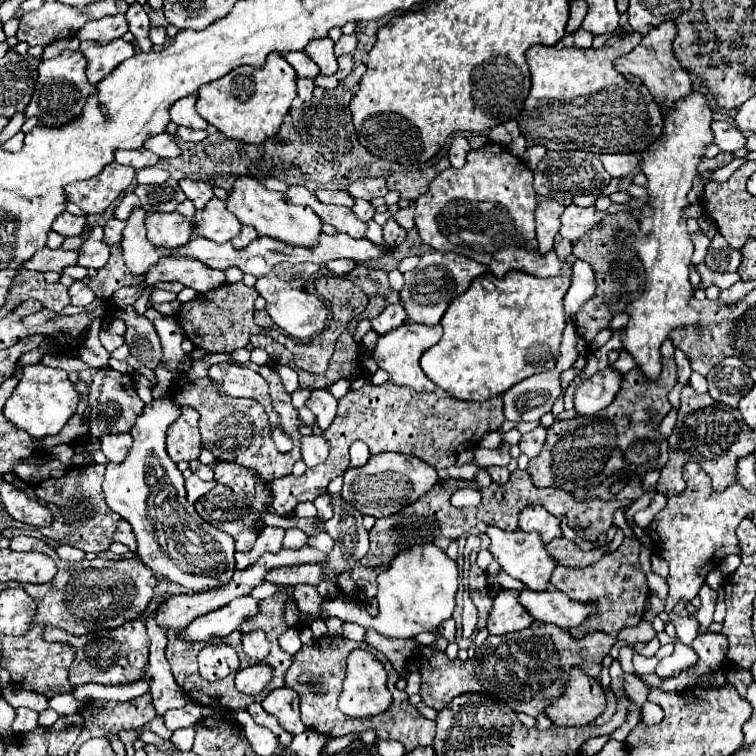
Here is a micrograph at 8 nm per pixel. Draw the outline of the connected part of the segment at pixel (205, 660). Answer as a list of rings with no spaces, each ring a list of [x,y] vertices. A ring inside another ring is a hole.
[[[209,644],[199,652],[199,674],[205,680],[223,680],[235,670],[239,670],[239,658],[229,644]]]

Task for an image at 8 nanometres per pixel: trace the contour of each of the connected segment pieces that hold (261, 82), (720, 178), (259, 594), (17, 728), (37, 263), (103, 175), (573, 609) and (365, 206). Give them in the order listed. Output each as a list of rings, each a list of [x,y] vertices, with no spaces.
[[[269,54],[261,68],[239,66],[217,82],[205,84],[197,92],[197,112],[227,138],[235,138],[247,144],[263,142],[279,132],[285,114],[291,108],[295,92],[297,74],[285,62],[281,54]]]
[[[745,158],[733,159],[732,162],[730,162],[728,165],[718,168],[713,172],[713,180],[716,182],[723,182],[728,180],[729,177],[745,162]]]
[[[263,582],[261,585],[254,588],[254,591],[251,592],[251,596],[256,600],[263,600],[263,598],[269,598],[269,596],[273,596],[273,592],[275,592],[277,588],[279,588],[277,584]]]
[[[17,708],[17,718],[13,722],[13,732],[15,734],[25,734],[33,732],[37,728],[37,712],[29,708]]]
[[[41,248],[31,260],[25,260],[23,262],[23,268],[25,270],[37,270],[37,272],[63,272],[65,266],[73,266],[77,264],[77,252],[75,250],[63,250],[63,248],[57,248],[57,250],[49,250],[49,248]]]
[[[117,162],[107,164],[97,176],[67,186],[69,202],[81,206],[87,214],[103,214],[113,200],[125,192],[135,180],[135,170]]]
[[[525,588],[519,592],[519,602],[535,620],[557,624],[563,630],[579,626],[581,620],[597,611],[595,602],[581,604],[559,590],[535,592]]]
[[[355,200],[355,206],[353,206],[351,210],[353,210],[353,214],[355,214],[357,218],[361,218],[363,222],[373,220],[373,214],[375,214],[375,208],[373,208],[369,202],[361,202],[361,200]]]

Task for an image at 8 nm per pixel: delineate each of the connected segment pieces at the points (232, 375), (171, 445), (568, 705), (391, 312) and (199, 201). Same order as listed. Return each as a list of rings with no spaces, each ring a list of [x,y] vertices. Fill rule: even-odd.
[[[221,362],[221,364],[211,366],[209,374],[221,394],[229,394],[229,396],[237,396],[237,398],[253,398],[261,406],[273,408],[271,396],[269,396],[269,386],[257,372],[253,372],[245,366]]]
[[[183,406],[181,418],[169,426],[167,430],[167,452],[173,462],[181,460],[195,460],[201,452],[201,438],[199,438],[199,414],[193,408]]]
[[[573,668],[565,692],[545,708],[555,726],[585,726],[605,710],[605,688],[583,670]]]
[[[391,304],[391,306],[387,306],[377,318],[373,318],[371,324],[373,324],[373,330],[375,330],[377,334],[385,334],[387,330],[393,330],[393,328],[401,326],[401,324],[405,324],[407,320],[409,320],[409,318],[407,318],[405,308],[403,308],[401,304]]]
[[[183,178],[179,180],[181,190],[185,192],[185,196],[193,202],[193,206],[197,210],[205,208],[205,204],[213,198],[213,186],[209,182],[201,182],[201,180],[191,180],[191,178]]]

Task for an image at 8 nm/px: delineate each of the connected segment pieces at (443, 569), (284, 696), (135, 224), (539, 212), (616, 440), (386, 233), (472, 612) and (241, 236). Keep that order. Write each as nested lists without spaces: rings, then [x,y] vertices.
[[[433,544],[413,546],[401,550],[389,568],[377,576],[379,582],[379,616],[373,618],[373,630],[391,638],[415,638],[419,632],[437,630],[437,626],[451,618],[455,610],[457,562]]]
[[[277,688],[267,694],[267,698],[261,702],[265,712],[279,718],[281,726],[289,730],[291,734],[301,734],[307,726],[301,722],[299,714],[299,698],[291,688]]]
[[[141,206],[135,208],[125,222],[121,248],[123,248],[125,264],[133,274],[145,274],[149,266],[153,266],[153,262],[157,262],[159,258],[159,252],[147,240],[145,210]]]
[[[541,200],[537,210],[535,210],[535,220],[537,220],[537,242],[539,242],[539,252],[547,254],[553,248],[553,238],[559,232],[559,216],[563,214],[565,206],[561,206],[555,200]]]
[[[663,358],[663,372],[657,380],[647,382],[641,370],[633,368],[621,384],[621,390],[613,404],[593,418],[575,416],[573,420],[559,420],[547,430],[547,442],[541,454],[529,460],[527,472],[533,476],[533,484],[539,488],[591,488],[599,486],[613,474],[621,474],[629,464],[625,462],[625,450],[635,438],[659,438],[657,428],[671,410],[667,394],[677,384],[677,366],[673,358]]]
[[[389,218],[387,224],[383,226],[383,238],[385,238],[385,242],[387,242],[391,248],[403,244],[405,234],[407,234],[407,232],[401,230],[401,226],[397,226],[397,222],[395,222],[393,218]]]
[[[468,590],[463,593],[462,630],[463,637],[470,637],[476,629],[478,610],[470,598]]]
[[[241,226],[239,234],[231,240],[231,244],[233,244],[235,248],[245,248],[245,246],[249,246],[255,238],[257,238],[257,232],[255,232],[251,226]]]

